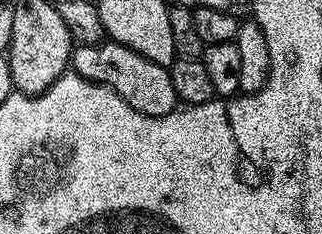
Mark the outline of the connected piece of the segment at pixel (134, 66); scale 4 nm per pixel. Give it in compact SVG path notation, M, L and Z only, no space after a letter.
M105 40L97 46L77 45L73 49L70 66L81 78L109 86L123 96L126 104L146 116L166 116L171 110L177 109L178 99L168 70L146 60L146 56L134 52L131 46L124 46L118 40Z

